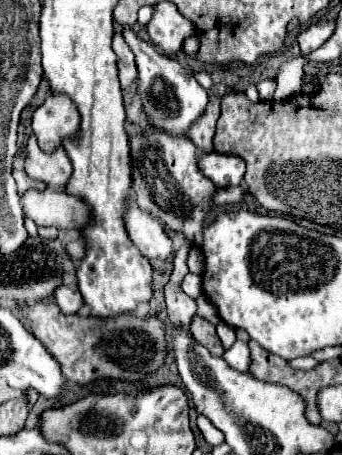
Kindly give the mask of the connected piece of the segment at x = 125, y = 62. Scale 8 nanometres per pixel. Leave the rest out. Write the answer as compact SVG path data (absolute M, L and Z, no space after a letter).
M121 33L113 35L113 51L117 55L117 71L119 71L119 83L121 87L129 87L135 77L137 77L137 65L135 65L135 57L129 49L129 45L123 41Z

